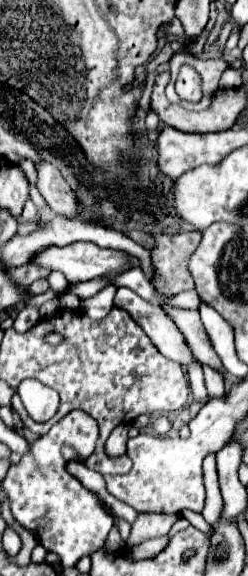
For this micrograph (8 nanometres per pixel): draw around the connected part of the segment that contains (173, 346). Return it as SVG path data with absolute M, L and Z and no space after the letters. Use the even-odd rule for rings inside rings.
M129 288L117 290L115 306L121 310L127 310L131 314L131 318L135 318L139 322L139 326L147 332L147 336L151 338L151 342L157 346L157 350L163 356L167 356L183 366L197 360L195 354L191 352L187 340L183 338L183 334L179 332L175 322L169 318L169 314L163 312L161 306L145 302L141 296L137 296Z

